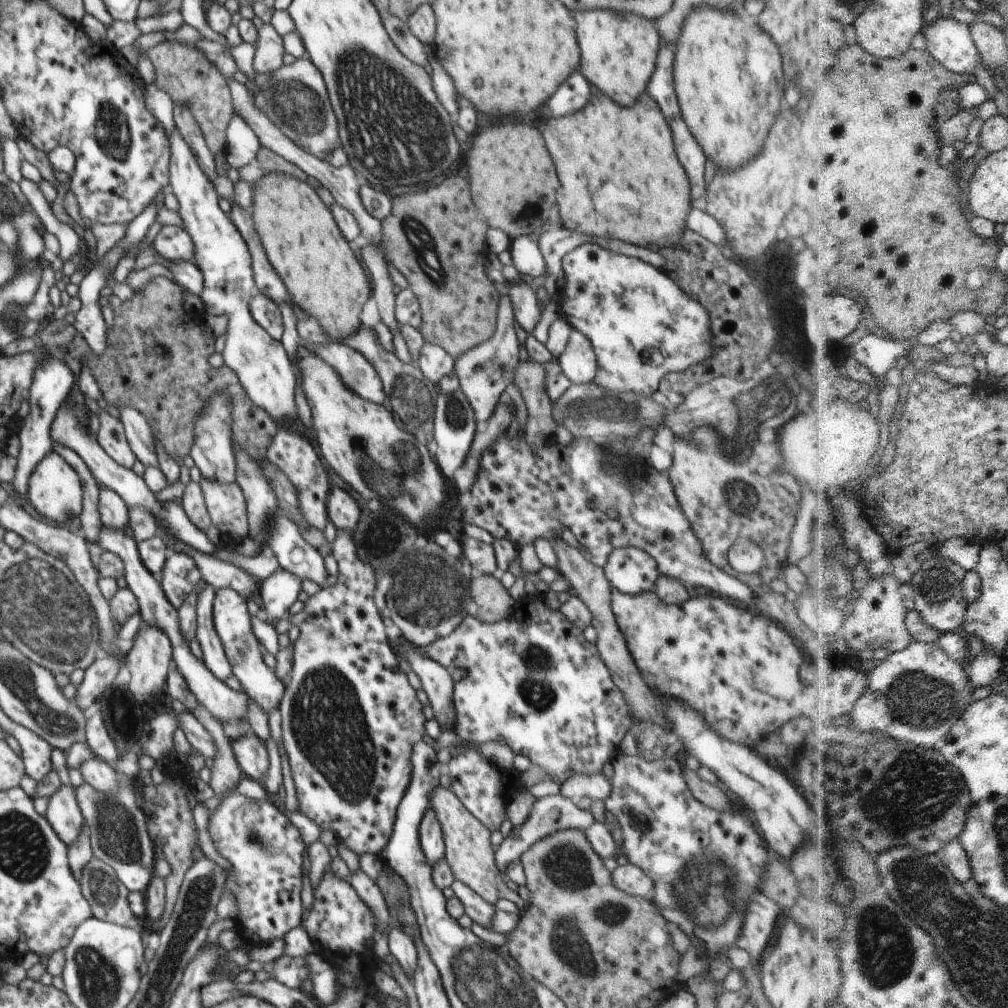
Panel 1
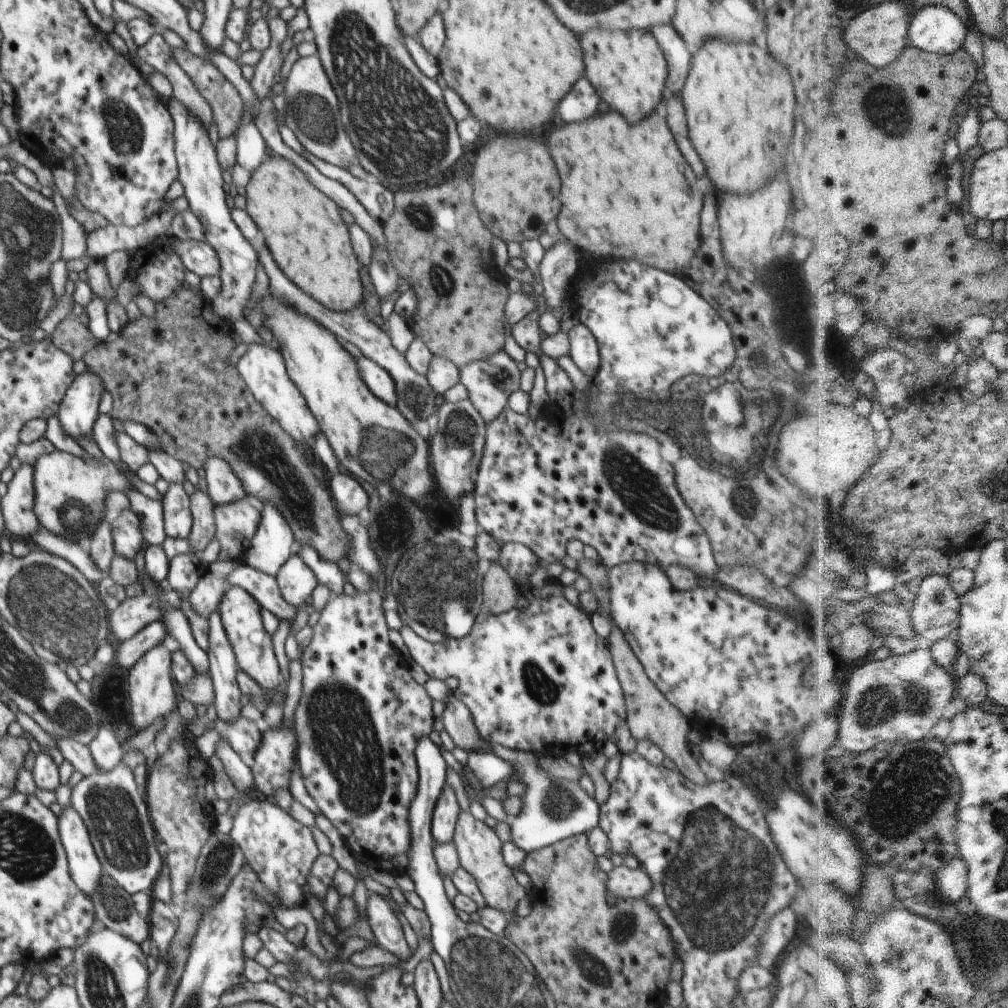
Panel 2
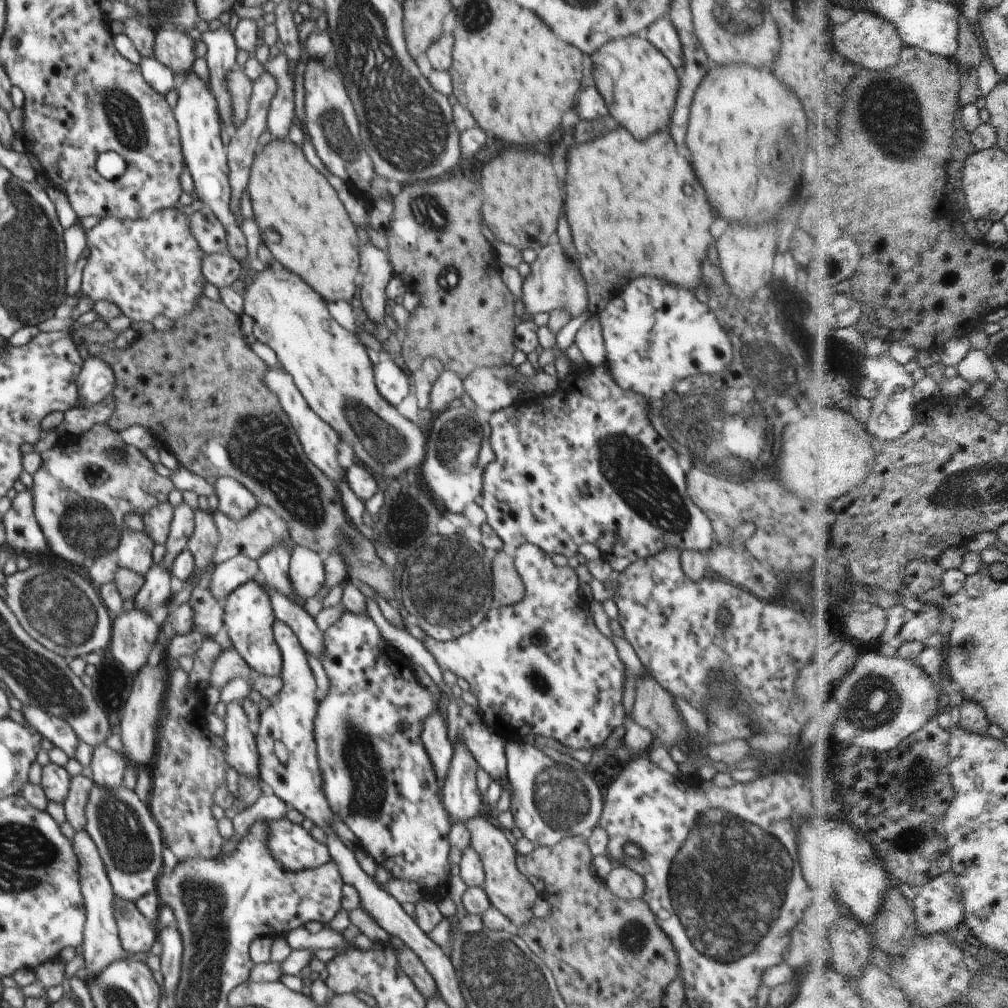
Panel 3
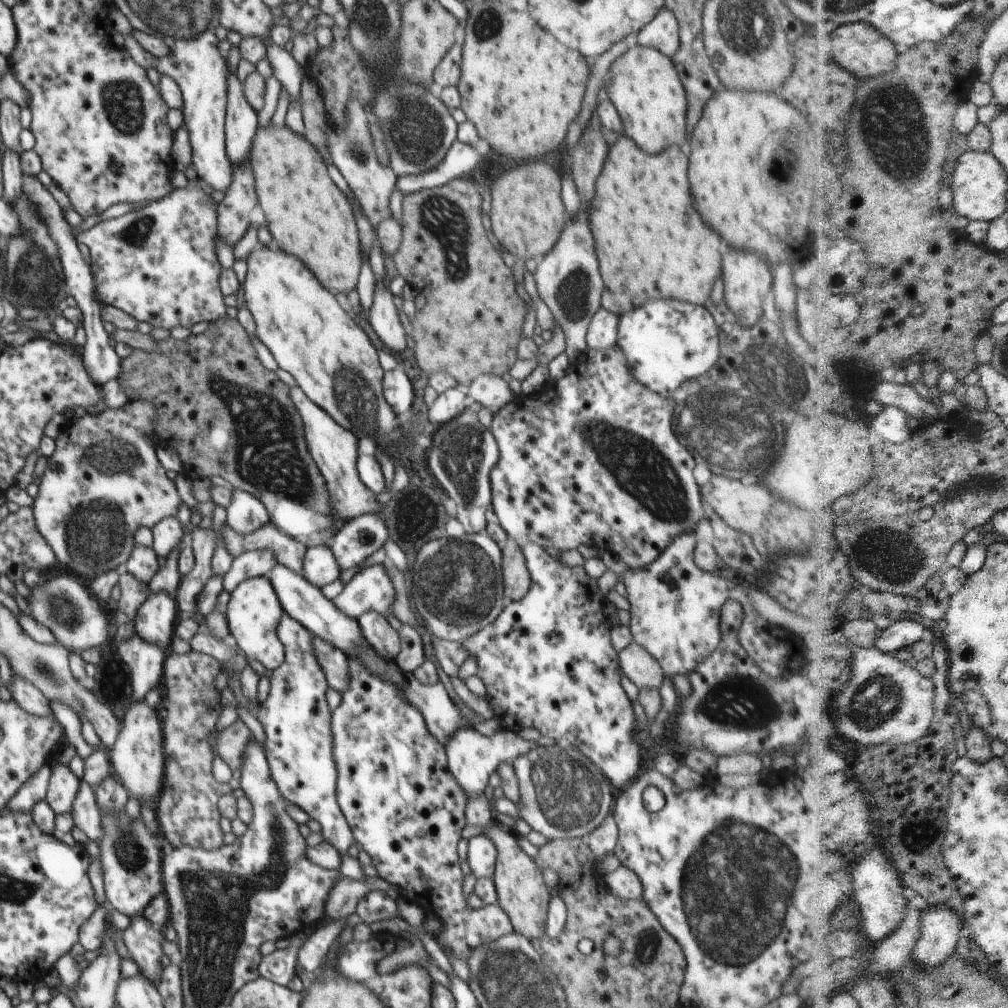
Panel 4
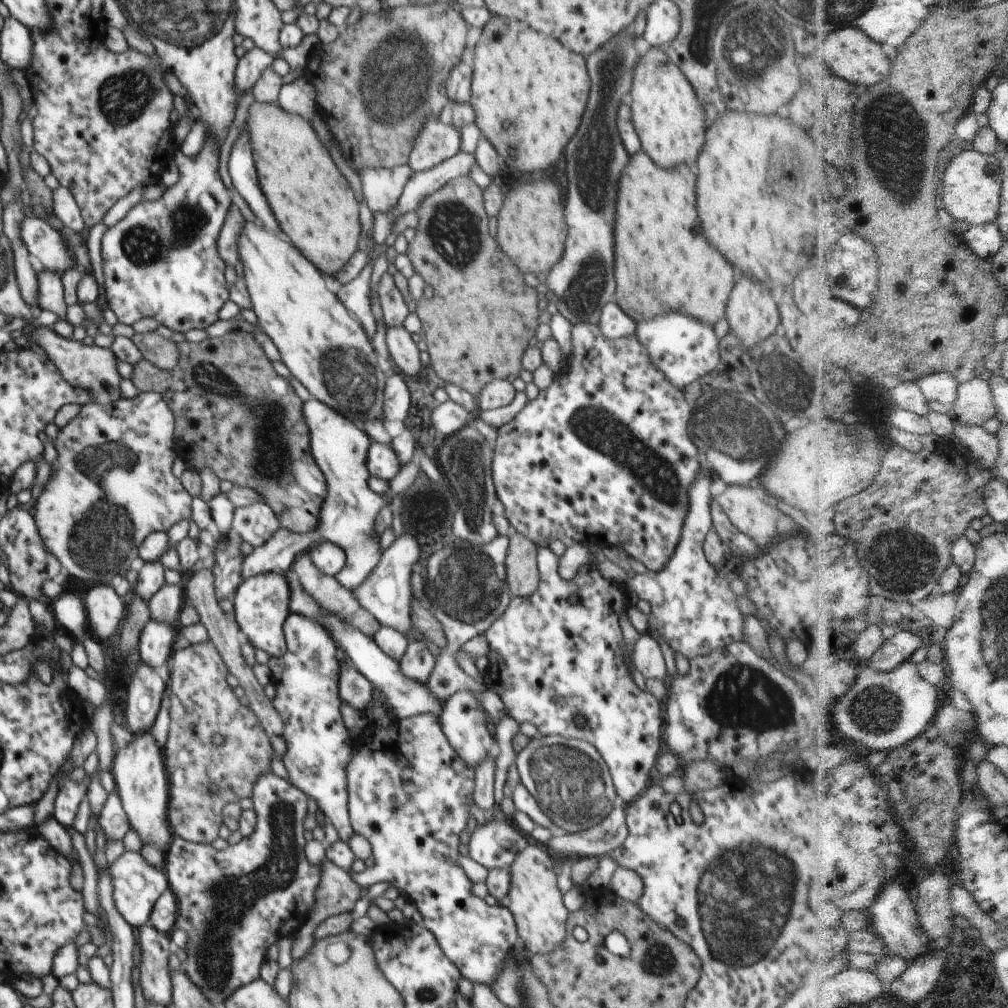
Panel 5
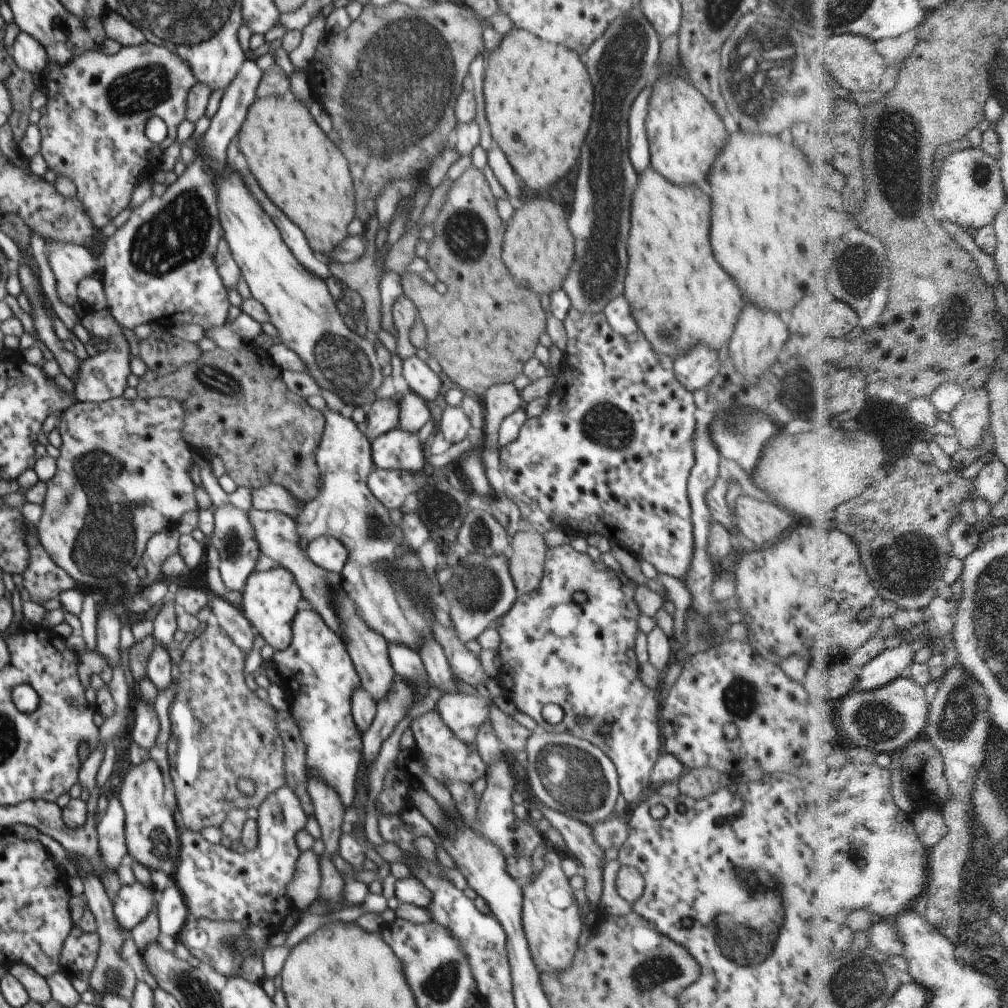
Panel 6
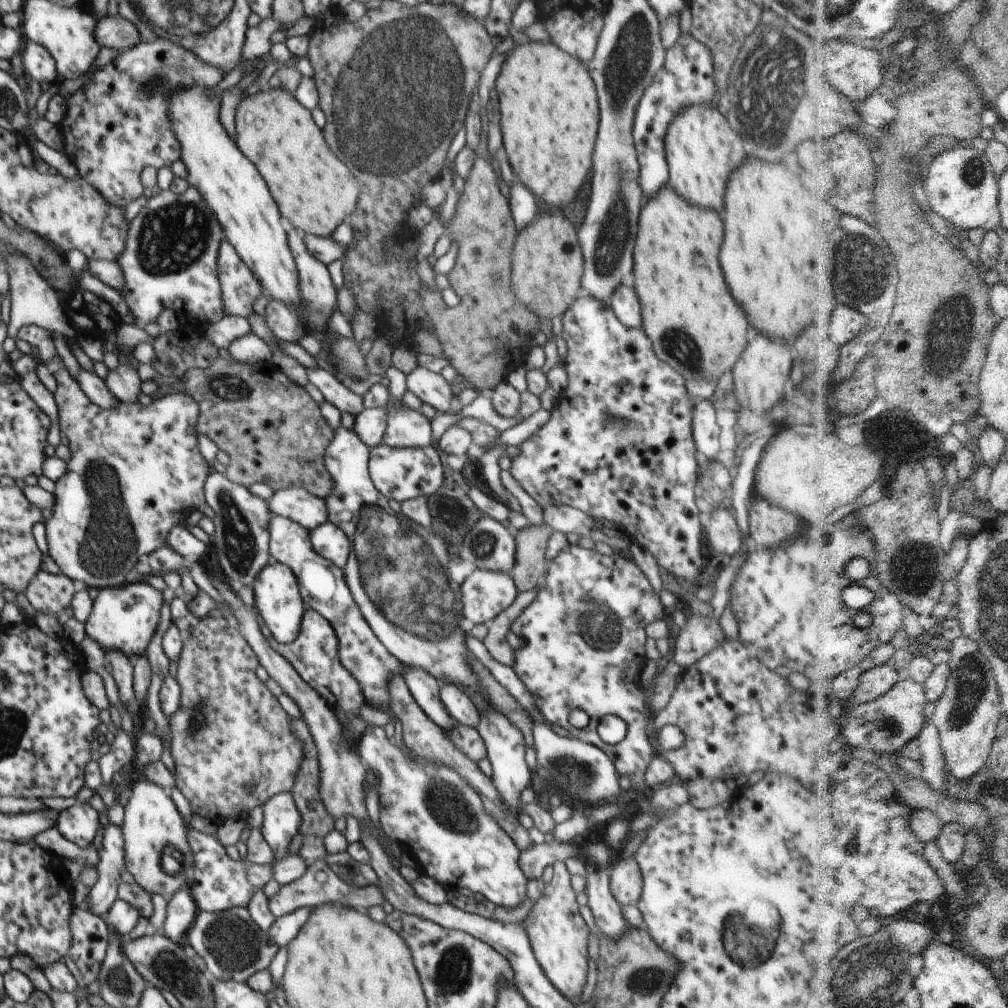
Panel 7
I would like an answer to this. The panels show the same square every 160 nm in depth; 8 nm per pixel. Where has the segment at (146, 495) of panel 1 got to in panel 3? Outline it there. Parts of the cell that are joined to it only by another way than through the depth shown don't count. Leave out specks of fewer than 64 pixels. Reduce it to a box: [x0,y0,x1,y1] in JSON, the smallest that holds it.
[77,355,115,408]

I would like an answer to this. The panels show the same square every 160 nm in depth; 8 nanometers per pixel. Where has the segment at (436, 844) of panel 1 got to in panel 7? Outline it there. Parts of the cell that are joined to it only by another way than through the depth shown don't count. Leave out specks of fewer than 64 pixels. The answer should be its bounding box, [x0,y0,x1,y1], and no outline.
[439,683,480,728]

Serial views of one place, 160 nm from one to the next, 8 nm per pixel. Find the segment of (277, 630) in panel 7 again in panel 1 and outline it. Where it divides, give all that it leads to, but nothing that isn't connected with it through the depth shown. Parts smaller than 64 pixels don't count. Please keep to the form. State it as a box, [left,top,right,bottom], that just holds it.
[213,588,285,715]

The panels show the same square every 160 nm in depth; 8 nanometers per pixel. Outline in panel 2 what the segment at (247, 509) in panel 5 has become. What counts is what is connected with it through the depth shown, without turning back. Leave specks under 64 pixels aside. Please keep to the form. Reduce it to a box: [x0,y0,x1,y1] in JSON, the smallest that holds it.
[202,457,246,505]

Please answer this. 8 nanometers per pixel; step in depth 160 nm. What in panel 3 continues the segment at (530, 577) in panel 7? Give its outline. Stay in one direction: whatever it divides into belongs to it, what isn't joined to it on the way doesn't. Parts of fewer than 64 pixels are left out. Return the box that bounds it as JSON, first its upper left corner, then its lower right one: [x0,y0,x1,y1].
[491,549,525,605]

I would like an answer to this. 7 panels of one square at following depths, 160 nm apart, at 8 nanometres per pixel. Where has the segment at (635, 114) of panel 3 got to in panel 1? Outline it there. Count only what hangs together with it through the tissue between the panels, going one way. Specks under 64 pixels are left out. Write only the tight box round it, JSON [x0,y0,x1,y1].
[574,8,661,106]

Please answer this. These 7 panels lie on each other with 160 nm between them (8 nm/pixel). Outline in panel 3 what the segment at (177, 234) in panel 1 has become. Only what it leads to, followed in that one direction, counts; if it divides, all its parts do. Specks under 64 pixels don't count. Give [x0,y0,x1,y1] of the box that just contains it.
[202,254,241,289]

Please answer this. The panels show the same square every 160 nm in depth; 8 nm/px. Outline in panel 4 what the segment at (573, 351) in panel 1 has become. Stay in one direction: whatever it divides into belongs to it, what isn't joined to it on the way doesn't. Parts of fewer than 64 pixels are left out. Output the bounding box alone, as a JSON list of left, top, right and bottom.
[587,308,620,350]

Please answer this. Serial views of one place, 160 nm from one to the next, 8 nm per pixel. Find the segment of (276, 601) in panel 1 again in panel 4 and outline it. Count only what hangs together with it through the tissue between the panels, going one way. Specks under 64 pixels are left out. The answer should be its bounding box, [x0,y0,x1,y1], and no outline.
[302,545,341,589]

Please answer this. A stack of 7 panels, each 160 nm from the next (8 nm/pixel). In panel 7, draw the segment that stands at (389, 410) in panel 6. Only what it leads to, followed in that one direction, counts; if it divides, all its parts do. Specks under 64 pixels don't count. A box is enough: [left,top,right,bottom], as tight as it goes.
[354,407,387,448]

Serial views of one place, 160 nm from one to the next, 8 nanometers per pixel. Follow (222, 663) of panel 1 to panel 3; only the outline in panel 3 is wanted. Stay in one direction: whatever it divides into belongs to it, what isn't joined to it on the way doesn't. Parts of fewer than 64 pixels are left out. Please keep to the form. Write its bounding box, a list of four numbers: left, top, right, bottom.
[224,700,259,779]

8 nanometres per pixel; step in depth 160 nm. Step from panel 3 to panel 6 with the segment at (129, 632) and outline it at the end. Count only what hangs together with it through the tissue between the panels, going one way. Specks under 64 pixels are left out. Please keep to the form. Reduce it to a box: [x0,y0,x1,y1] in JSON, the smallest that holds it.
[127,696,159,750]

